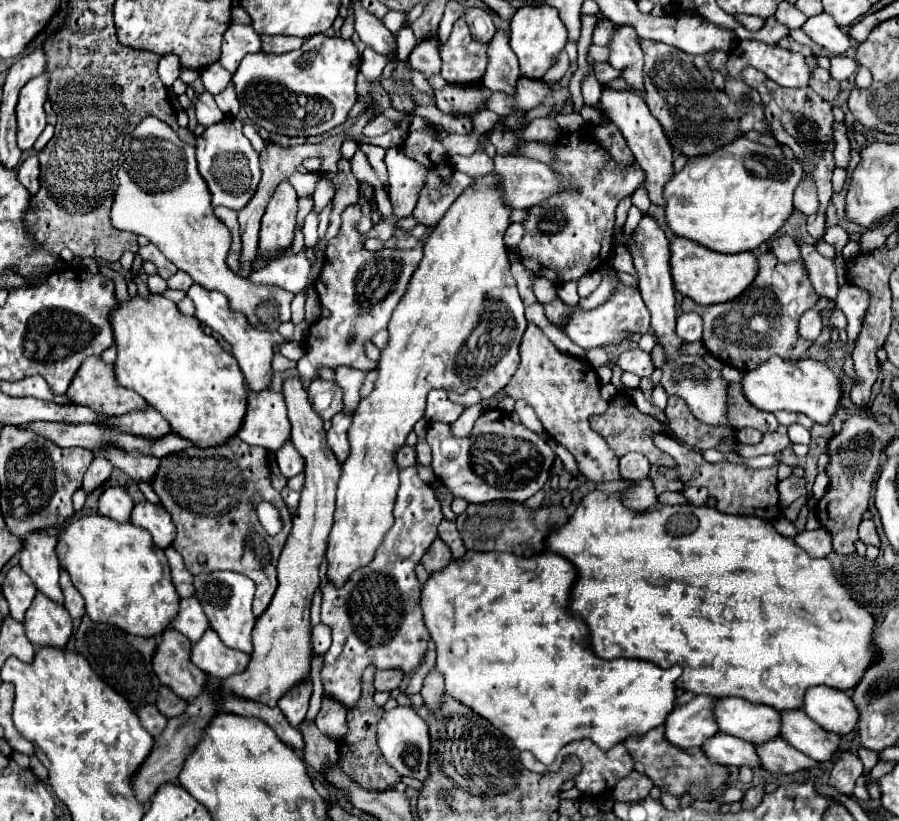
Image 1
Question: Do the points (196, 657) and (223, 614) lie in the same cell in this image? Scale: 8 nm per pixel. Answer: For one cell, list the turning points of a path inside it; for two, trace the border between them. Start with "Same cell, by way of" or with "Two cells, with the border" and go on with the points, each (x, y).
Two cells, with the border (210, 627), (217, 633), (217, 636), (219, 636), (225, 646), (251, 655)

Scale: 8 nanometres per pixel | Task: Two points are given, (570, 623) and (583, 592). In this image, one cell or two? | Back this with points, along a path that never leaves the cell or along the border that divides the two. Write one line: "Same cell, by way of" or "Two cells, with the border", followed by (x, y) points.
Two cells, with the border (575, 566), (578, 570), (578, 579), (577, 583), (573, 586), (570, 609), (575, 614), (583, 617), (584, 623), (588, 626), (591, 642)

